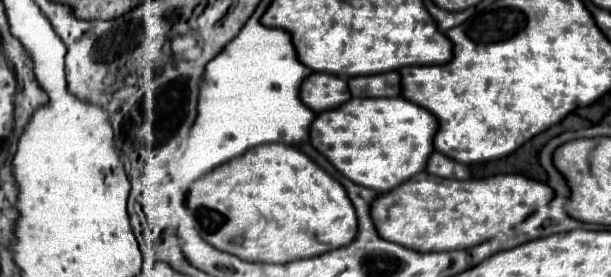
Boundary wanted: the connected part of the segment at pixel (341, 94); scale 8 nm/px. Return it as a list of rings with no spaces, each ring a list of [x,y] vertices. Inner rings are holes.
[[[312,72],[300,84],[300,100],[316,114],[340,106],[342,102],[346,102],[346,98],[350,98],[348,84],[332,74]]]

